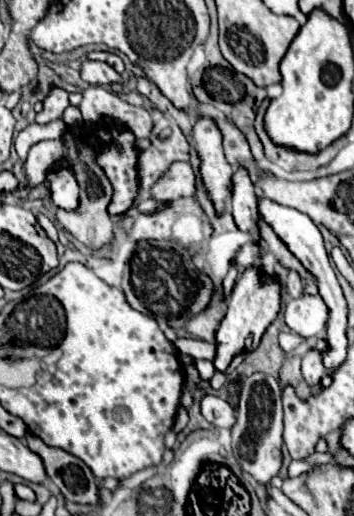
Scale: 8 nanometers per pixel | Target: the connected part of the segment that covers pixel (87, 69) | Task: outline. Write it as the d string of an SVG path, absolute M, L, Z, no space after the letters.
M85 60L79 68L81 78L89 84L111 84L111 82L121 82L121 76L105 62L93 62Z

